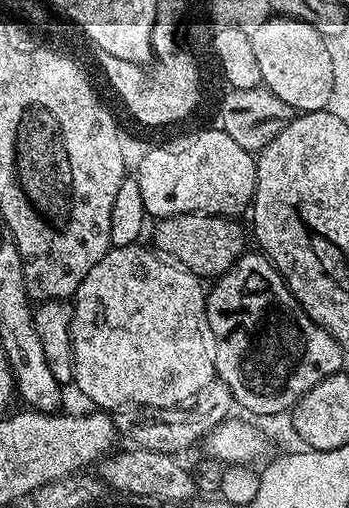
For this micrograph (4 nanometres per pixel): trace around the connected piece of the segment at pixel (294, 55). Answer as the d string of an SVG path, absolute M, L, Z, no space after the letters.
M273 17L254 24L250 32L253 54L261 69L263 84L270 84L273 93L281 97L296 112L324 110L333 93L333 62L327 39L316 24L294 17Z

